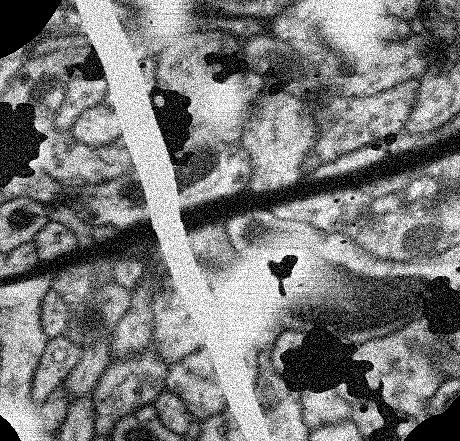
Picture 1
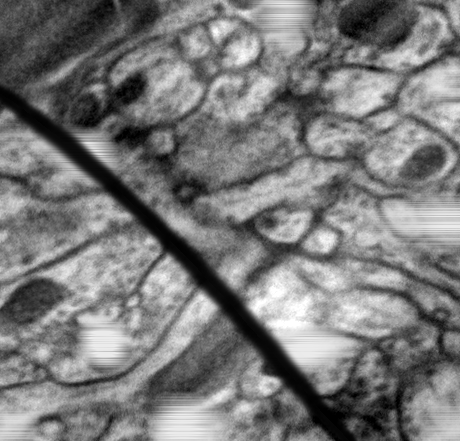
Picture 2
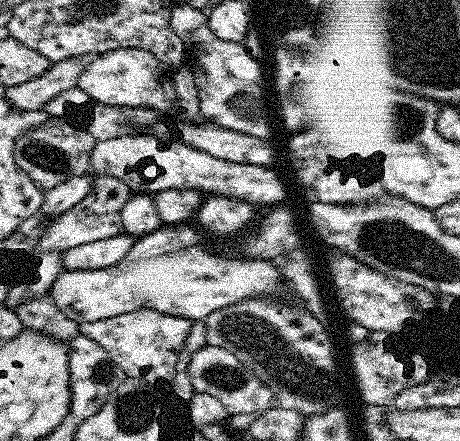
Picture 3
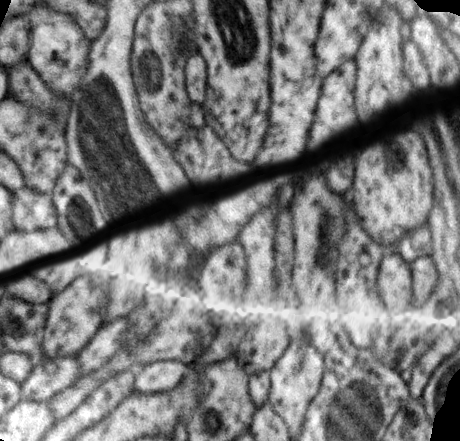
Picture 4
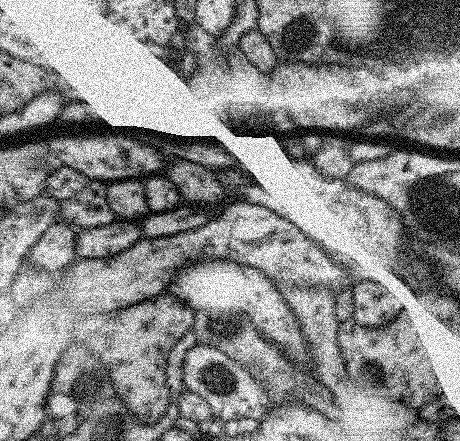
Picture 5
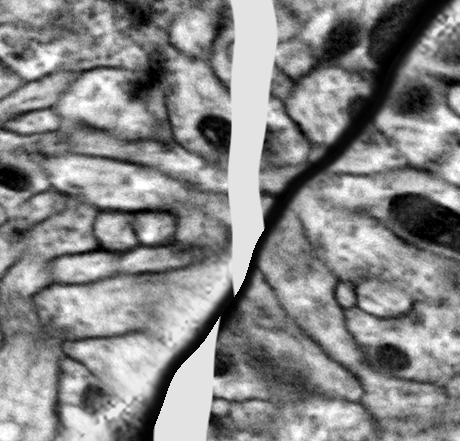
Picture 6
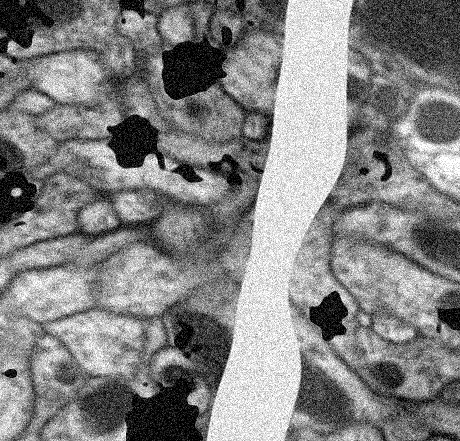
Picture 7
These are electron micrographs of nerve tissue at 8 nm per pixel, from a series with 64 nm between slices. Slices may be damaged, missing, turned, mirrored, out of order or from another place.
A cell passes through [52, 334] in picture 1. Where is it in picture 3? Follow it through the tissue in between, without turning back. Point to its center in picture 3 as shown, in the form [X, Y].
[62, 198]

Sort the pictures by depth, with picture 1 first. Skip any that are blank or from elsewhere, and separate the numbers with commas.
1, 4, 2, 7, 3, 6, 5

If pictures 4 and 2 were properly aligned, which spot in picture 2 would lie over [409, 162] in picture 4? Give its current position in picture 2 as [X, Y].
[137, 68]

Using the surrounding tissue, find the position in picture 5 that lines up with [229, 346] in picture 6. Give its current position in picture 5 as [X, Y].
[231, 363]

